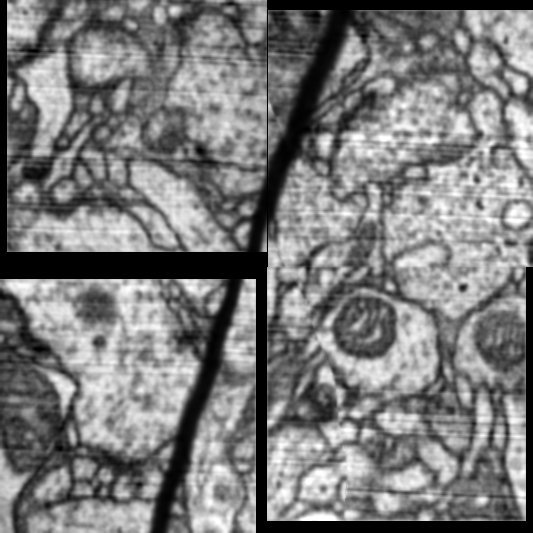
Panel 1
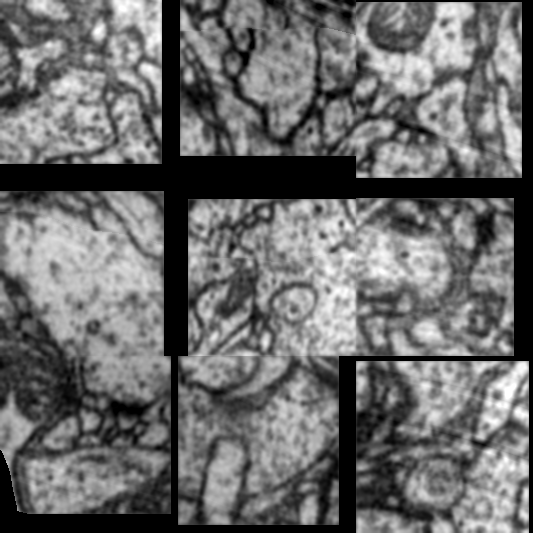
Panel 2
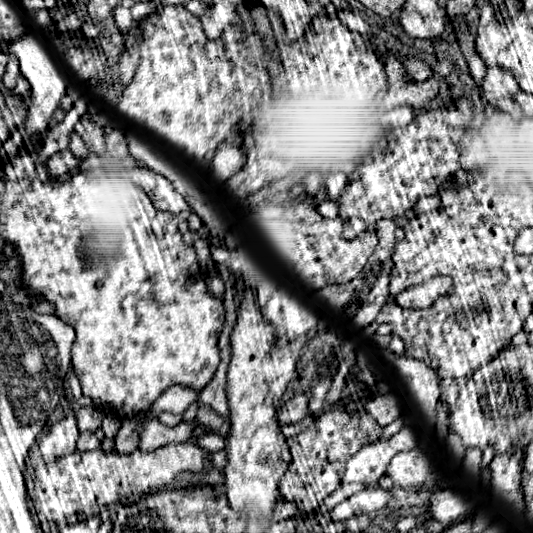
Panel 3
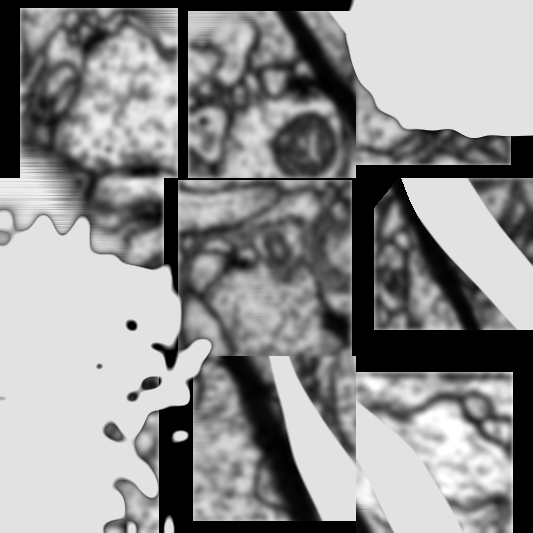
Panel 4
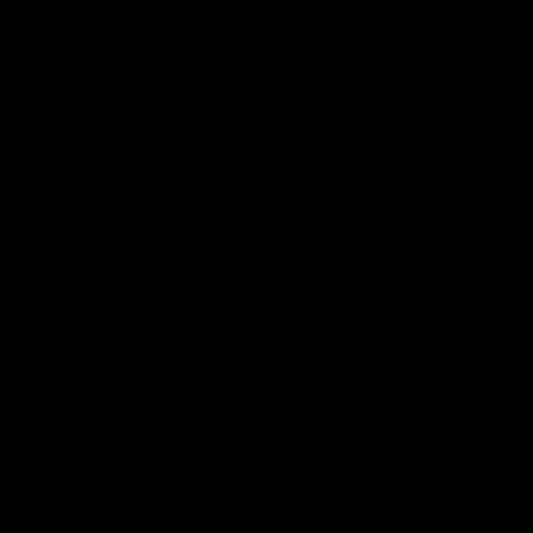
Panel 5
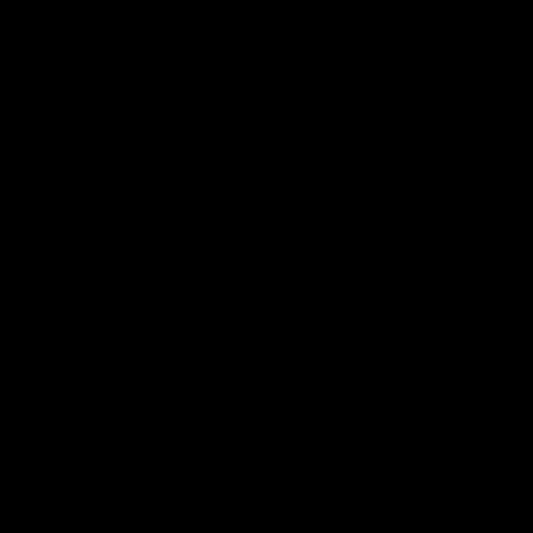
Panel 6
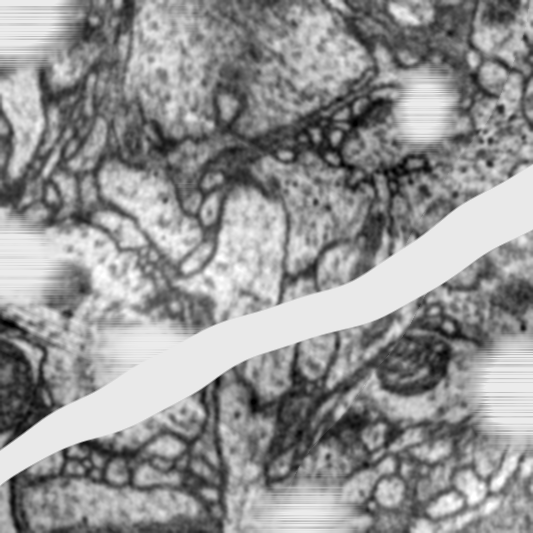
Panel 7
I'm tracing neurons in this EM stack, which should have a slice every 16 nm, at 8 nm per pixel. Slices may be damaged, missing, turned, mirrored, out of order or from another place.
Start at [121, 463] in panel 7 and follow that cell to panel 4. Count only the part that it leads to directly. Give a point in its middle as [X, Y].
[71, 21]

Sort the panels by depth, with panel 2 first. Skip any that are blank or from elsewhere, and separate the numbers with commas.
2, 4, 1, 3, 7

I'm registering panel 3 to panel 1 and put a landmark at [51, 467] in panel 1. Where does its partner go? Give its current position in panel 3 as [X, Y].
[57, 419]

